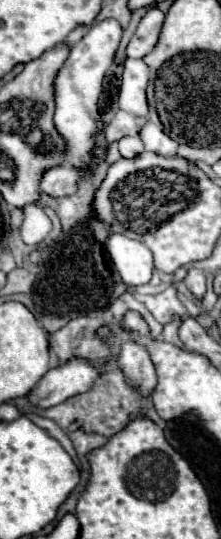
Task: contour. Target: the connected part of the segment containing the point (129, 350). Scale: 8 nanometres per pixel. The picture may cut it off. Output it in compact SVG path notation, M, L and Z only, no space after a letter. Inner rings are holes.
M129 339L127 341L127 347L121 347L119 363L121 363L123 375L143 395L149 395L153 391L153 387L157 385L157 375L155 375L153 363L149 359L149 353L147 353L147 349L143 345L139 345L137 341Z

